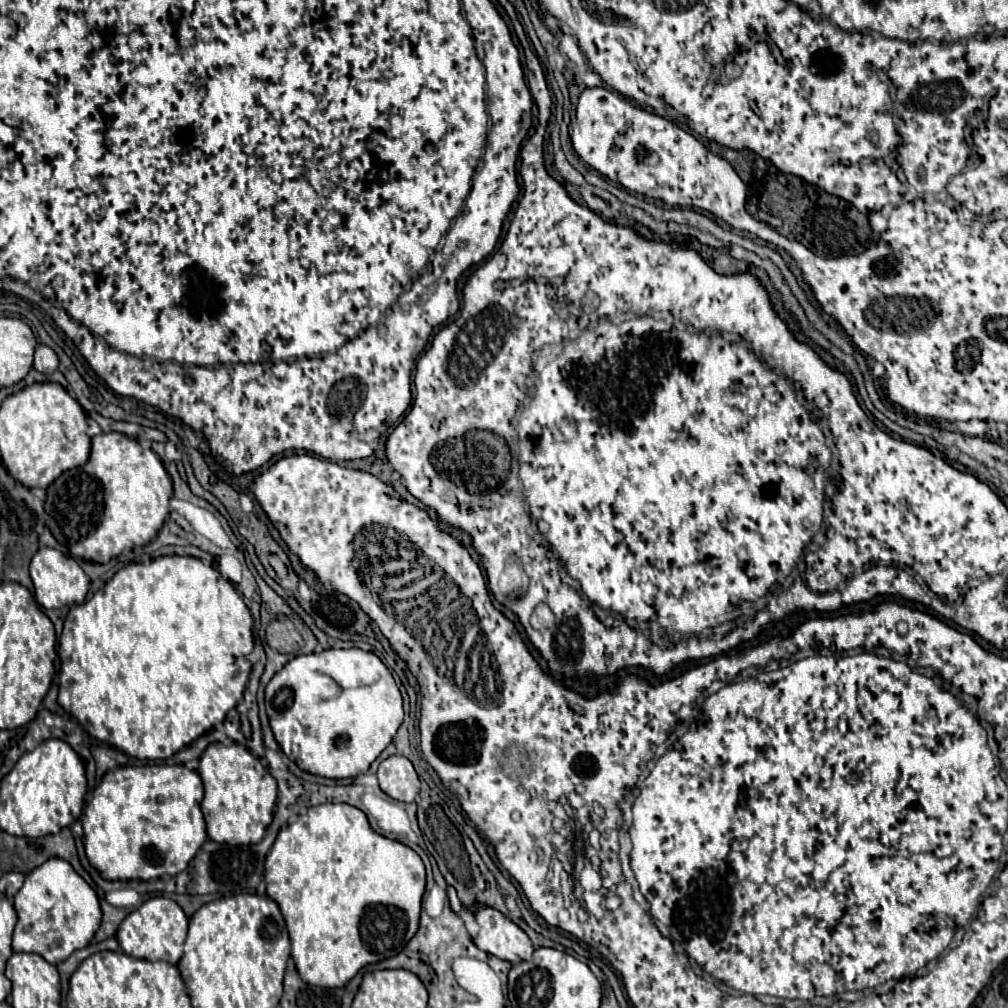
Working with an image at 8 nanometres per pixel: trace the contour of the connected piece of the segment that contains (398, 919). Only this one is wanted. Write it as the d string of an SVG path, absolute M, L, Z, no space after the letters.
M324 803L324 805L310 807L306 811L306 815L300 815L294 823L280 829L280 833L266 857L264 879L266 879L268 897L280 905L280 911L284 915L284 921L286 921L288 933L290 933L290 941L292 941L292 959L296 963L296 969L298 969L302 981L308 985L316 985L316 987L342 987L364 965L376 963L386 957L394 957L414 937L414 933L418 929L418 919L420 919L420 901L422 901L422 893L424 893L426 871L424 871L424 863L416 851L412 851L406 845L400 845L398 841L392 841L392 839L386 839L386 837L380 837L378 833L374 833L366 815L360 809L356 809L352 805L344 805L344 803Z

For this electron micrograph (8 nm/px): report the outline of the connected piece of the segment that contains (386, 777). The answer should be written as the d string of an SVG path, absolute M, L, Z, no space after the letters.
M392 755L380 763L378 781L380 789L396 801L412 803L420 793L420 779L412 763L402 755Z

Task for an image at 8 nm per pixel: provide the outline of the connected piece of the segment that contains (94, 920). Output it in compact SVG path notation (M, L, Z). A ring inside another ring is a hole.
M50 857L44 865L26 875L22 889L14 897L18 923L14 929L14 951L40 953L48 963L58 965L76 949L86 947L102 921L96 891L60 857Z

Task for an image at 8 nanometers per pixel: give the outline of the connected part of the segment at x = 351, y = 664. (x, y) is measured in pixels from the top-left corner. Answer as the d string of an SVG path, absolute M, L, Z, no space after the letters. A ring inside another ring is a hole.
M358 647L298 655L266 685L266 713L274 737L286 757L300 769L330 779L348 779L368 771L370 763L392 743L392 737L402 725L402 703L402 693L388 667L372 651Z

